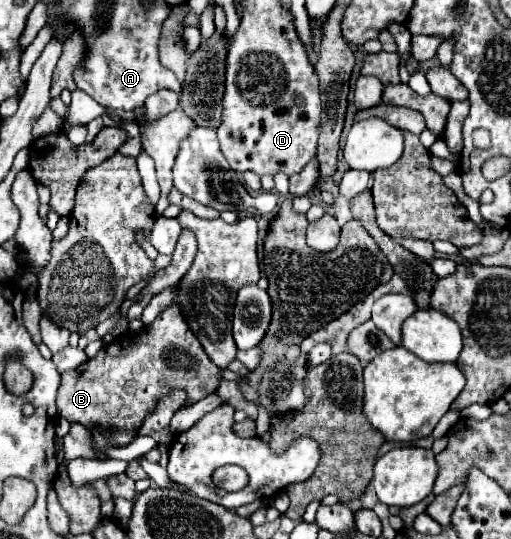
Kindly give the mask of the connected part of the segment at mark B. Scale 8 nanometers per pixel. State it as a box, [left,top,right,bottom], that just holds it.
[56,304,222,448]

